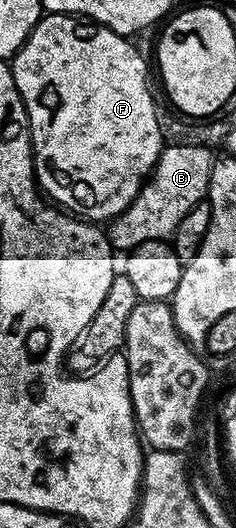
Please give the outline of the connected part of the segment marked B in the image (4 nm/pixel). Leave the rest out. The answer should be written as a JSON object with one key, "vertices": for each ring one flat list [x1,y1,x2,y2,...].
{"vertices":[[172,145,161,149,156,166,148,175,148,180,138,191,138,195,122,211,107,222,106,232,113,250,131,251,147,241,162,241,171,238,178,223,190,207,208,196,208,184,212,174,214,156,204,145]]}

